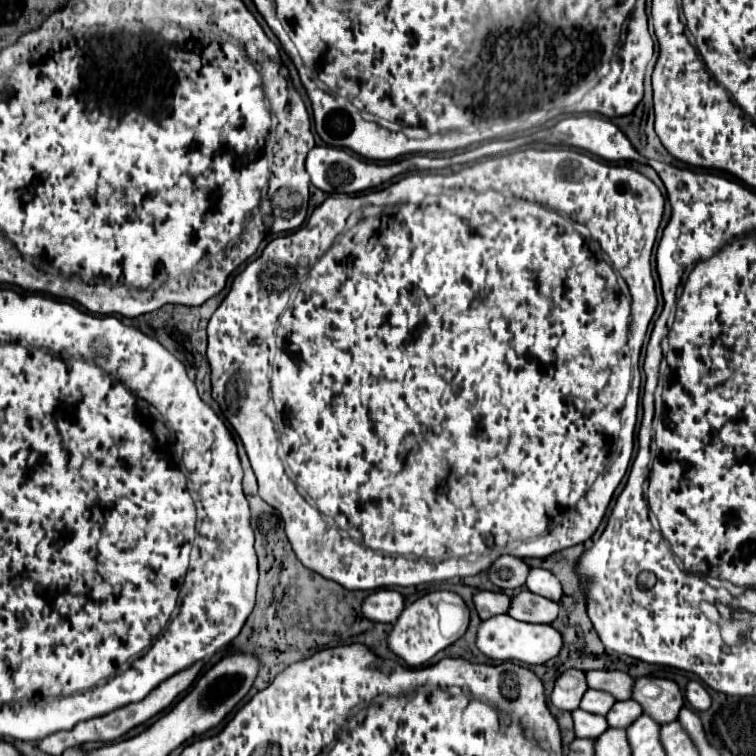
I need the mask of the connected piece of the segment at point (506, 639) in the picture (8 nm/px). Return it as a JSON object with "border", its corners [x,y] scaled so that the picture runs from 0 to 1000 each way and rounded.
{"border":[[[661,812],[635,825],[630,852],[651,873],[661,873],[661,876],[677,873],[688,878],[720,878],[735,870],[738,862],[743,860],[743,839],[728,825],[701,825],[701,823],[688,823],[688,820],[680,820],[677,815]]]}

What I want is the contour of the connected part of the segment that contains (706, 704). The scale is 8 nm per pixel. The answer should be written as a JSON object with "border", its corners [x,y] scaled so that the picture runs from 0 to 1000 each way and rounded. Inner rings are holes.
{"border":[[[913,899],[907,910],[907,923],[918,939],[937,939],[942,931],[939,918],[922,899]]]}

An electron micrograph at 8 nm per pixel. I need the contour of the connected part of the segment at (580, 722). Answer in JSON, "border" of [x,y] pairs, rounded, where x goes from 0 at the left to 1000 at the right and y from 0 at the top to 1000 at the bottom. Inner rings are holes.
{"border":[[[759,939],[757,947],[759,947],[759,963],[765,976],[791,976],[796,974],[796,968],[804,966],[802,947],[778,944],[772,939]]]}

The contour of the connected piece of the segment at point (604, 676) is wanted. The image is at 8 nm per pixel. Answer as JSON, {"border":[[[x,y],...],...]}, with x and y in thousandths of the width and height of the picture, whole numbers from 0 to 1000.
{"border":[[[796,886],[796,889],[775,889],[775,899],[778,907],[786,913],[799,913],[799,915],[810,915],[810,921],[815,926],[833,926],[836,923],[836,907],[839,907],[839,897],[828,889],[807,889],[807,886]]]}

